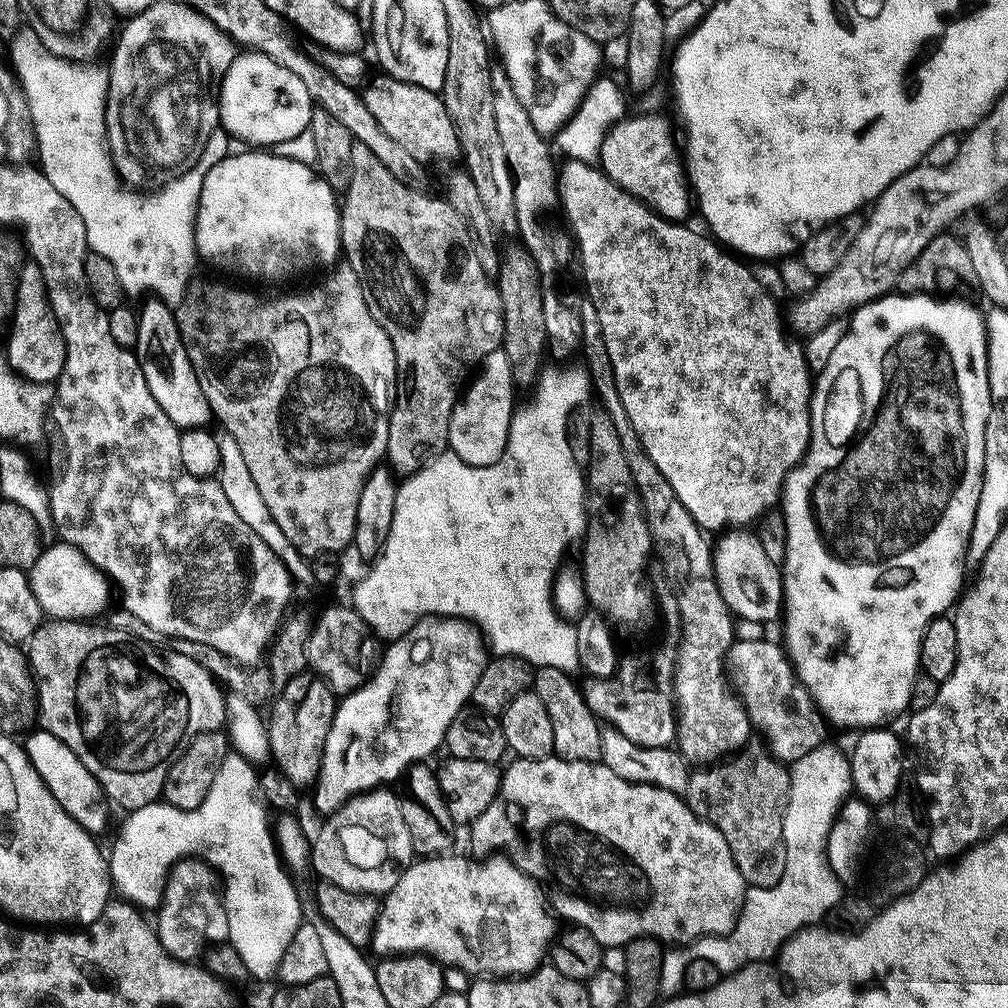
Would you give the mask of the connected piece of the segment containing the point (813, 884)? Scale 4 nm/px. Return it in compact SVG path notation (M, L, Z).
M825 742L810 750L810 754L802 754L802 758L791 761L790 794L786 806L786 818L782 826L782 838L786 842L786 870L782 878L774 886L769 888L749 887L744 894L744 904L736 919L736 925L725 936L704 936L701 940L694 940L687 946L672 946L667 949L662 958L662 970L660 971L660 996L675 998L681 995L684 988L684 975L686 966L695 960L705 960L714 966L722 974L737 972L739 968L745 968L747 964L768 962L779 953L788 940L797 933L819 925L823 916L827 917L832 909L842 899L842 882L832 872L828 864L828 835L834 826L836 816L840 813L844 801L849 799L852 787L852 762L847 751L835 748L832 742Z

